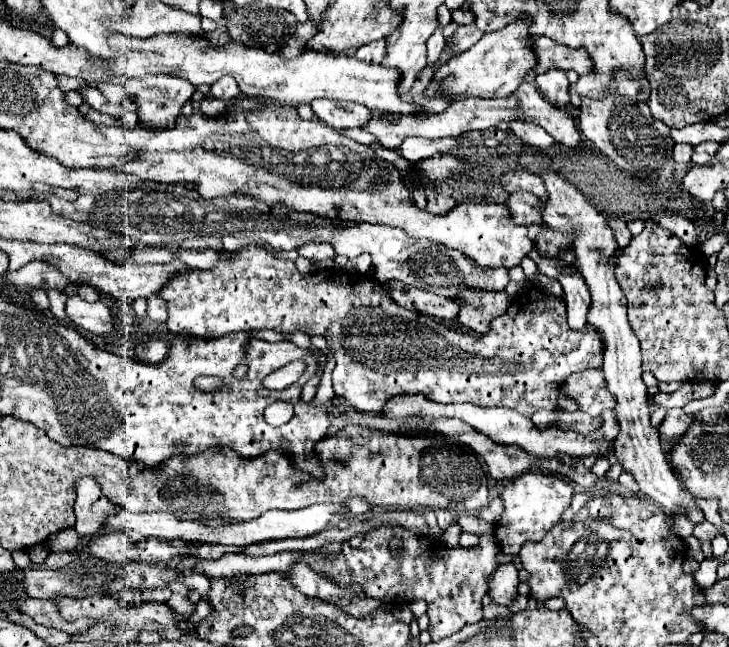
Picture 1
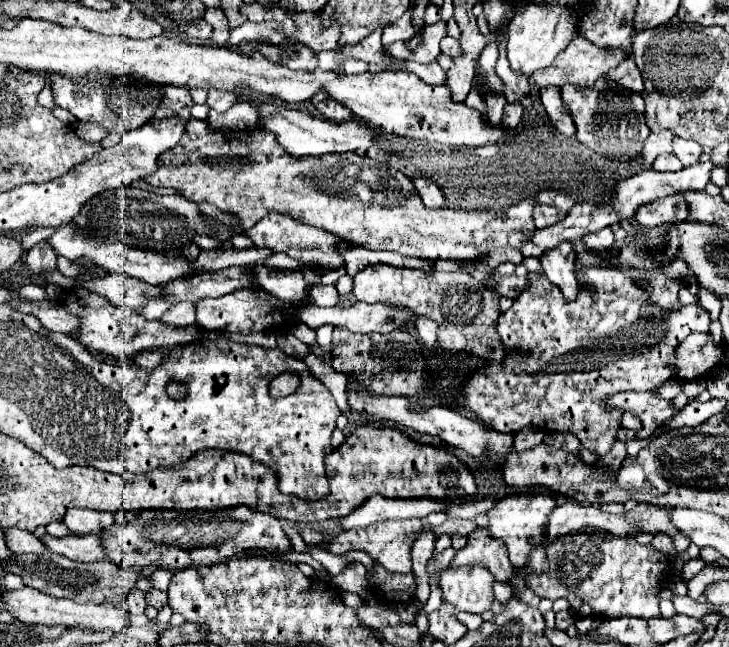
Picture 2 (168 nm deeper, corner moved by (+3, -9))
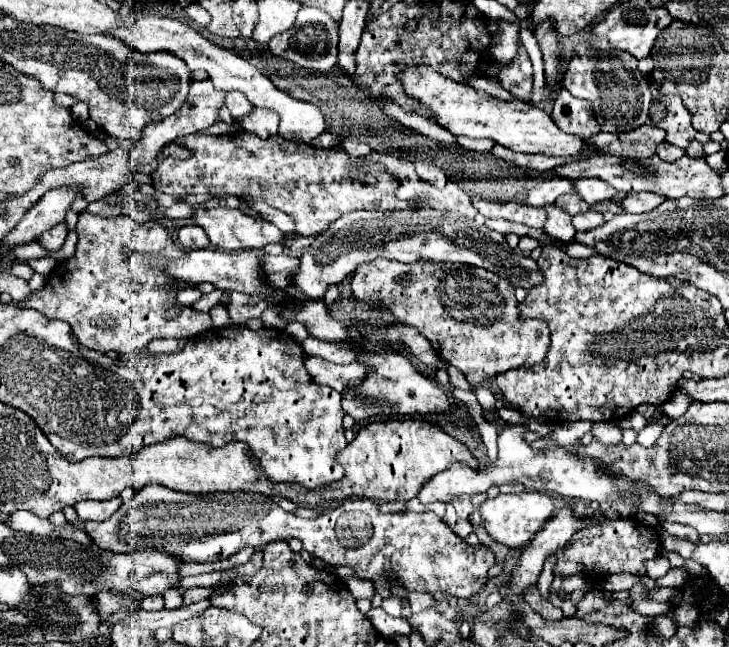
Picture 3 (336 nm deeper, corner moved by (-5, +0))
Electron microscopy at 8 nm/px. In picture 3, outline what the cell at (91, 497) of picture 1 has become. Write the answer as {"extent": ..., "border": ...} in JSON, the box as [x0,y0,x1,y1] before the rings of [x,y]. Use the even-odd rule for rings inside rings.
{"extent":[74,499,122,521],"border":[[[108,499],[108,501],[80,501],[74,505],[80,521],[106,521],[114,511],[118,511],[122,499]]]}

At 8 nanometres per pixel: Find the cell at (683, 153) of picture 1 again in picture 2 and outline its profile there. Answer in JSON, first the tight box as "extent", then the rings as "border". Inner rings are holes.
{"extent":[652,154,684,172],"border":[[[660,154],[660,156],[654,160],[652,168],[658,170],[658,172],[676,172],[676,170],[680,170],[680,168],[684,168],[684,166],[680,164],[680,160],[676,160],[674,154]]]}

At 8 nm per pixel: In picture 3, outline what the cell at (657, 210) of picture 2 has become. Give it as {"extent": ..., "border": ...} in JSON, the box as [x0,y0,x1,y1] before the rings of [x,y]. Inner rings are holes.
{"extent":[620,193,664,213],"border":[[[628,193],[624,197],[624,201],[620,201],[620,207],[626,213],[646,213],[646,211],[656,209],[662,201],[664,201],[664,197],[660,197],[656,193]]]}

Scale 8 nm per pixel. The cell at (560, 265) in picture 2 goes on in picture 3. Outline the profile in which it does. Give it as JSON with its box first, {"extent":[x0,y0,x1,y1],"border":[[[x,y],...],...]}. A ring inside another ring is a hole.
{"extent":[544,203,576,243],"border":[[[554,203],[544,209],[548,213],[548,219],[544,223],[546,235],[550,235],[552,239],[562,239],[564,243],[572,243],[574,233],[576,233],[576,229],[572,227],[572,221],[570,221],[572,217],[566,211],[560,211],[560,207],[556,207]]]}

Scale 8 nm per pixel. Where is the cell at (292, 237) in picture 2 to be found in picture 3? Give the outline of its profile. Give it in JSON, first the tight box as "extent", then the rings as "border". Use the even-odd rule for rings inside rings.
{"extent":[190,205,282,251],"border":[[[196,205],[192,209],[190,217],[198,227],[202,227],[210,243],[218,247],[220,251],[238,251],[238,249],[264,249],[268,243],[280,243],[282,231],[276,229],[272,223],[260,219],[260,217],[250,217],[242,213],[240,209],[230,209],[230,207],[212,207],[208,209],[206,205]]]}

